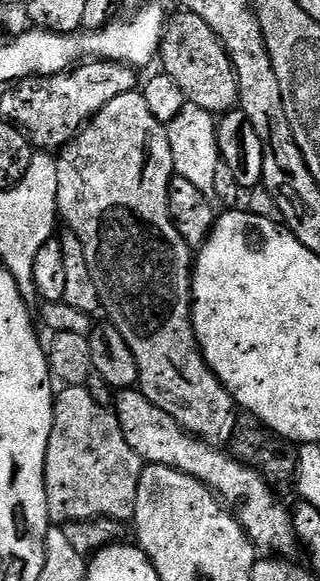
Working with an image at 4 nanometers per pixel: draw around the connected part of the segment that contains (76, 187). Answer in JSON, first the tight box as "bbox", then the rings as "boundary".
{"bbox":[57,91,236,447],"boundary":[[[135,91],[128,95],[120,95],[120,99],[112,99],[112,103],[108,103],[108,107],[100,110],[91,119],[89,125],[57,154],[58,212],[64,225],[66,221],[65,228],[74,233],[76,239],[80,239],[80,243],[84,247],[84,259],[88,259],[88,267],[92,271],[96,291],[102,300],[102,309],[110,316],[107,317],[109,324],[114,325],[116,331],[120,331],[120,335],[124,335],[124,343],[128,343],[128,347],[132,347],[132,355],[136,359],[138,368],[137,388],[153,405],[160,407],[160,411],[168,411],[168,415],[172,415],[172,419],[176,419],[176,423],[180,423],[180,427],[187,433],[191,433],[193,437],[198,437],[199,440],[213,447],[226,447],[229,446],[230,436],[234,430],[236,406],[234,396],[222,386],[220,379],[216,379],[216,375],[208,367],[202,349],[198,345],[198,336],[194,333],[192,302],[194,299],[195,258],[192,256],[189,243],[182,238],[180,231],[175,227],[174,216],[170,210],[170,183],[176,174],[172,147],[166,131],[167,126],[160,124],[156,115],[152,115],[152,111],[148,111],[148,103],[143,99],[141,92]]]}

